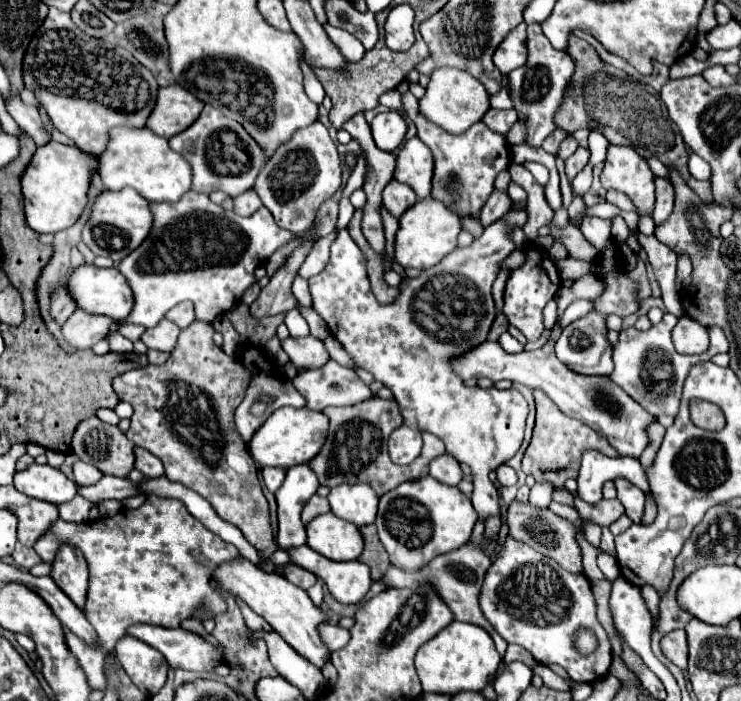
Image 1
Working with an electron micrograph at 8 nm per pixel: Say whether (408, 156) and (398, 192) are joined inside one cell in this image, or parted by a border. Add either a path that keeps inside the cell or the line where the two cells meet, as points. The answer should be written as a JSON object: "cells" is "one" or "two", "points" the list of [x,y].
{"cells":"two","points":[[394,178],[397,181],[402,181],[405,182],[407,185],[410,185],[415,190],[418,199]]}

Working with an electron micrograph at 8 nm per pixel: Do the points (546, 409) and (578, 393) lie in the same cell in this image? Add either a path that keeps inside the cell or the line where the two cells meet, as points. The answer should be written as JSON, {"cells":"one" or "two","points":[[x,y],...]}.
{"cells":"two","points":[[534,390],[544,391],[565,415],[585,423],[593,431],[599,433],[601,437],[607,439],[618,450],[620,456]]}

